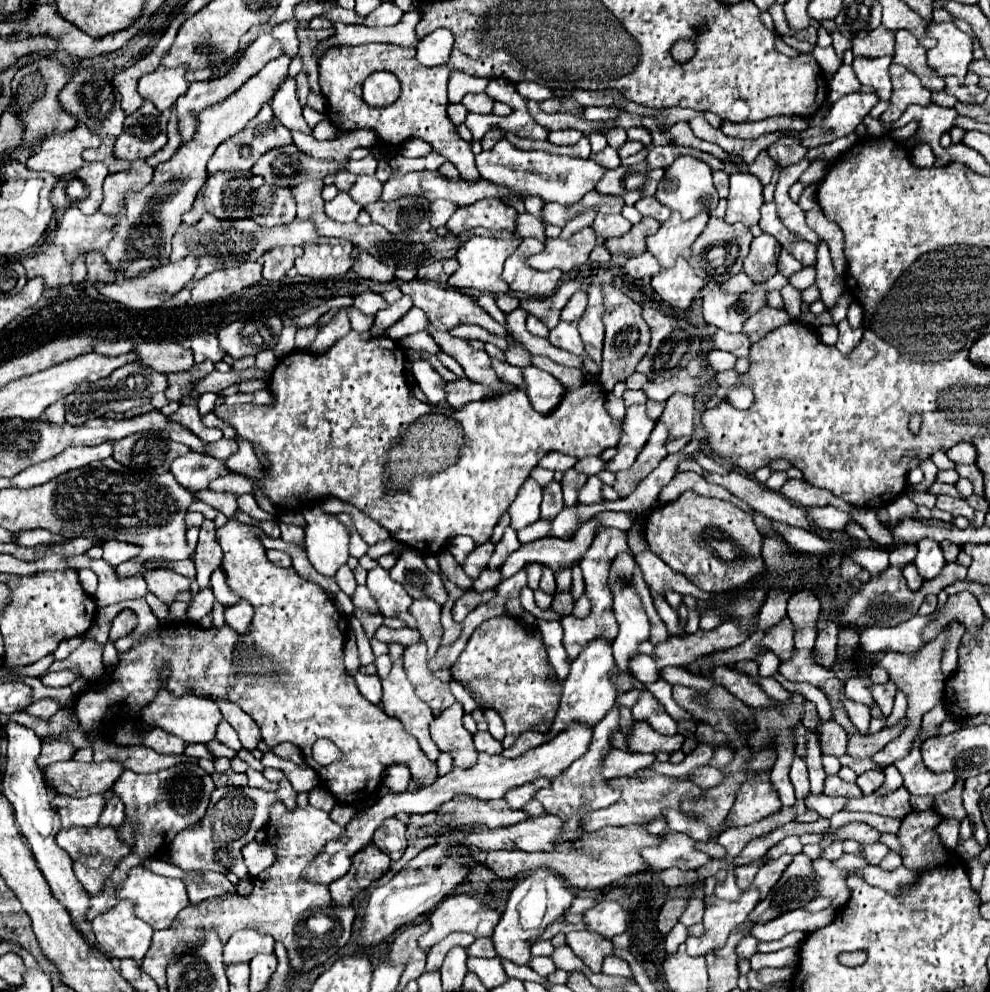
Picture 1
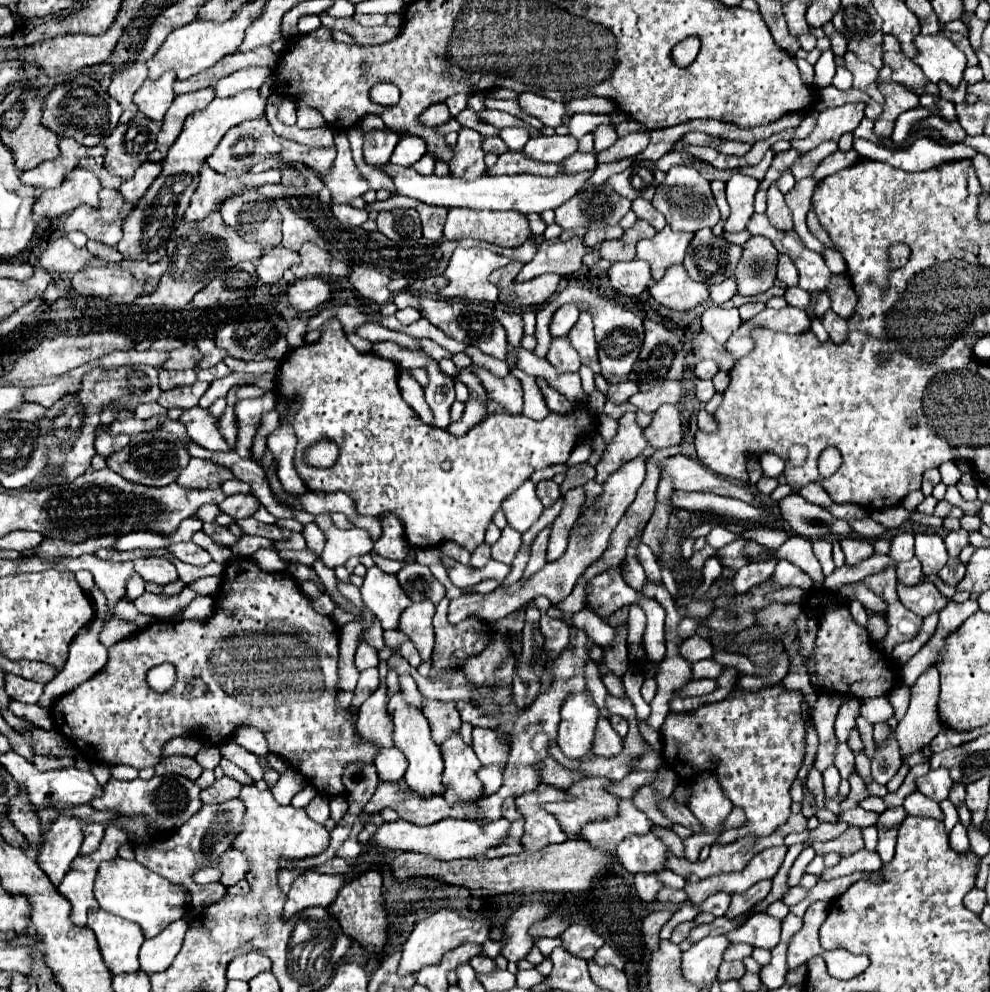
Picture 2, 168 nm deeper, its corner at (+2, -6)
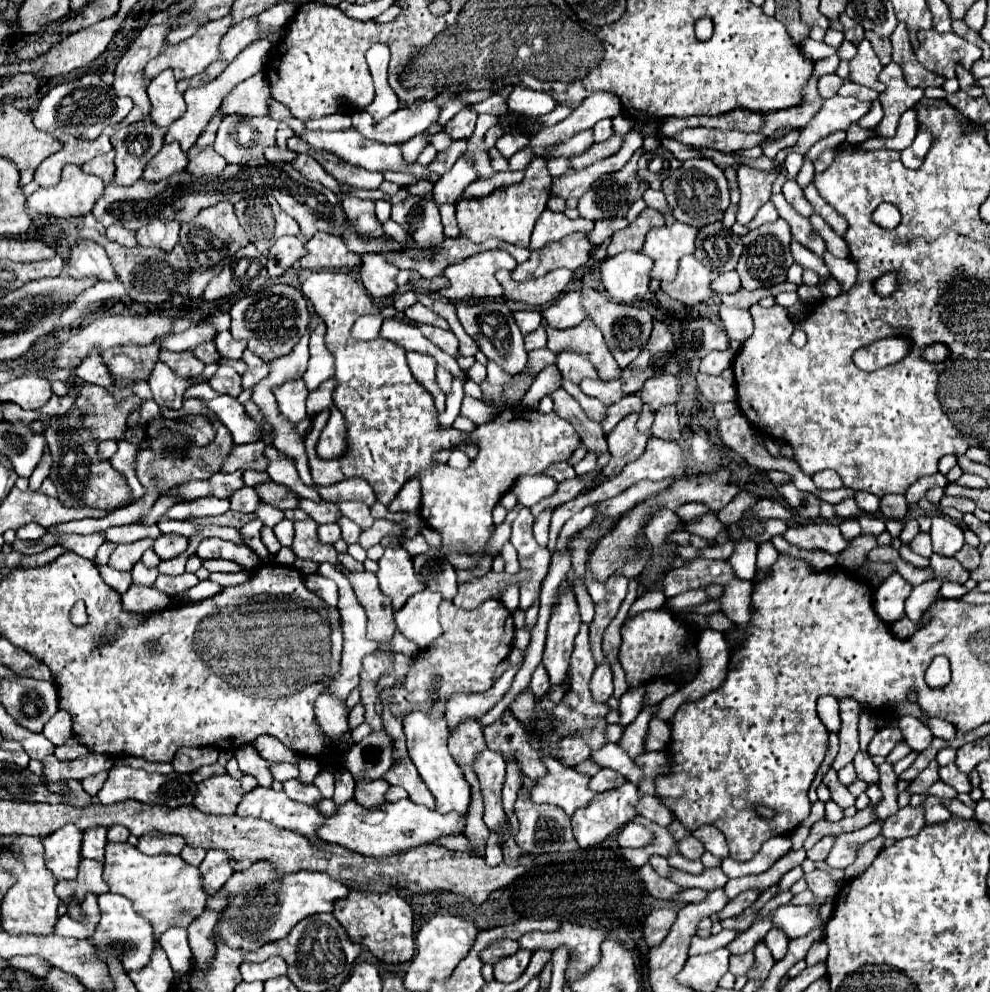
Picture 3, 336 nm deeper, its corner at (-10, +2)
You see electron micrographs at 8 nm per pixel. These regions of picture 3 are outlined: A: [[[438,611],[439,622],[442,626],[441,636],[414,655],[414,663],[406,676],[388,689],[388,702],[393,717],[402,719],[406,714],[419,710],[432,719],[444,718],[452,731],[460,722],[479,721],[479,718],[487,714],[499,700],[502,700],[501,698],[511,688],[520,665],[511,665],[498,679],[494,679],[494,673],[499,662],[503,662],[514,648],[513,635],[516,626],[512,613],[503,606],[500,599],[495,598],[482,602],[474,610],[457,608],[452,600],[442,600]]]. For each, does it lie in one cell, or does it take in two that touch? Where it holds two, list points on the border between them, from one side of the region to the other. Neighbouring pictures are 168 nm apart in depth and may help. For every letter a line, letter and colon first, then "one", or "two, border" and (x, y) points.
A: two, border (495, 679), (492, 686), (485, 691), (453, 694), (445, 702), (444, 717)

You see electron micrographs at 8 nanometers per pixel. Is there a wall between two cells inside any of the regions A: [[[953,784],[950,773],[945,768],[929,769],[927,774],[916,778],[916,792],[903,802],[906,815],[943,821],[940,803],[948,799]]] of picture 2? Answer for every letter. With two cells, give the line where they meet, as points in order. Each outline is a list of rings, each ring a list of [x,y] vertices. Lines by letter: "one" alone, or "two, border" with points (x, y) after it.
A: two, border (916, 791), (920, 791), (939, 803)

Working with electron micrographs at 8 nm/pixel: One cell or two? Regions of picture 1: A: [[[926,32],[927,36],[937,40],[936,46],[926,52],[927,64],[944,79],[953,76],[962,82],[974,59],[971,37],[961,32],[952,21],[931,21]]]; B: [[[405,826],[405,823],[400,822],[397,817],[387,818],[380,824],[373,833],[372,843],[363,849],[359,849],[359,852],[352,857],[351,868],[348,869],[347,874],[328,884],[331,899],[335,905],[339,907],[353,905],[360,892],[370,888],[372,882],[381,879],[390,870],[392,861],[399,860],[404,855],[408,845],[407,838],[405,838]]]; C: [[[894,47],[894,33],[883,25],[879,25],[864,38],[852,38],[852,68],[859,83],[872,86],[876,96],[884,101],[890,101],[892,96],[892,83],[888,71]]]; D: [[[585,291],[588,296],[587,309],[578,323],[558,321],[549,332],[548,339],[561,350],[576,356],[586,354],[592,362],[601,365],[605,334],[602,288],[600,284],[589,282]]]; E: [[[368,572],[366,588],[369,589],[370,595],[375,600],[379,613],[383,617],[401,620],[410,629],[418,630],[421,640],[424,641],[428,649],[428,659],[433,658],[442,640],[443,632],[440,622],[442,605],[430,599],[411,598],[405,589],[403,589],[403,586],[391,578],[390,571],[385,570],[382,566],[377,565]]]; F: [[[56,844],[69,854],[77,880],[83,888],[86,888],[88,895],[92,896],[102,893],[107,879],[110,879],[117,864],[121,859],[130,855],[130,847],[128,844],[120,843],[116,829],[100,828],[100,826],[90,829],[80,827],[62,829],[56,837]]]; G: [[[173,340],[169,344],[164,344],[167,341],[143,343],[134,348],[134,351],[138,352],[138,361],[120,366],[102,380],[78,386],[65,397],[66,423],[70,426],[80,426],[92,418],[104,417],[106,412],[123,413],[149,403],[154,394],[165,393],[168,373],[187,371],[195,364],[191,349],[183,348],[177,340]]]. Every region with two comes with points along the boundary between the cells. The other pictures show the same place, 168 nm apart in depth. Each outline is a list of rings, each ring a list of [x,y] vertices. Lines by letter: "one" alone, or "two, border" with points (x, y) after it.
A: one
B: two, border (371, 843), (384, 851), (392, 860)
C: two, border (854, 56), (876, 57), (889, 55), (891, 57)
D: two, border (578, 323), (578, 333), (585, 353)
E: two, border (414, 599), (410, 603), (409, 613), (415, 620), (416, 628)
F: one
G: two, border (138, 362), (161, 371), (166, 375)

